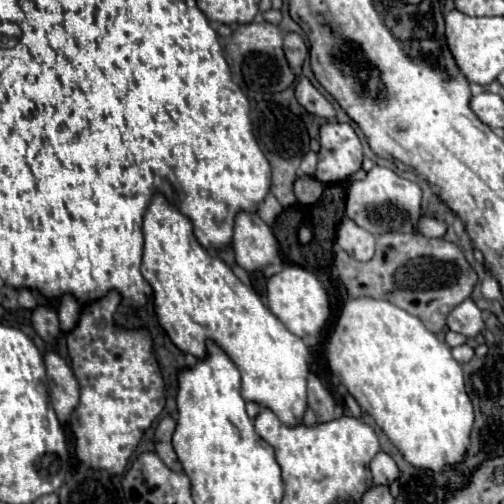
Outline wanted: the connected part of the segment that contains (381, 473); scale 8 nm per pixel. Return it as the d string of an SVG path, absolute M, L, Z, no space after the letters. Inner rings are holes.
M378 452L374 456L374 460L370 462L370 470L374 476L374 484L392 484L398 478L398 466L386 452Z

